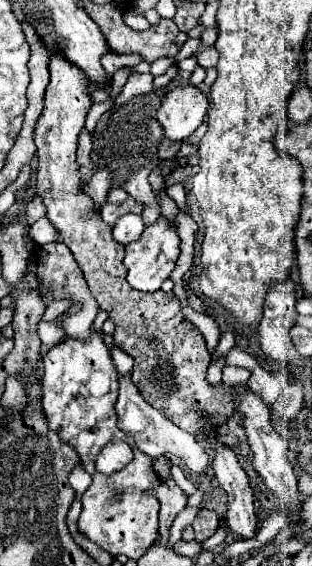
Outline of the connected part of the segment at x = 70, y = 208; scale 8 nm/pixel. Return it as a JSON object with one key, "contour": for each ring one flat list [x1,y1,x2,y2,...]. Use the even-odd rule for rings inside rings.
{"contour":[[62,55,50,57,50,83,44,95,44,111,34,131,34,143,38,147,38,195,44,201,46,217,58,229,60,241,66,243,80,265,84,279,110,319,116,323,114,341,134,359,132,381,142,397,162,411,174,425,192,433,194,437,206,437,206,433,218,433,218,427,226,425,236,409,234,387,210,385,206,381,206,369,212,361,202,333,182,315,180,301,174,293,134,291,126,281,124,247,114,243,110,227,102,223,98,211,90,211,90,195,82,195,80,167,76,163,78,133,84,127,86,113,92,105,88,97,86,75,72,67]]}

